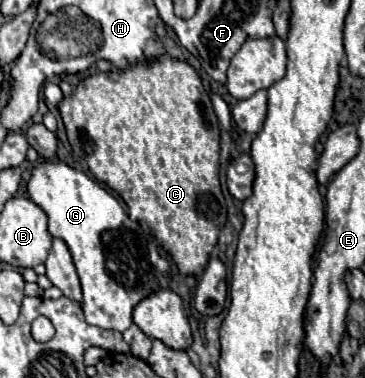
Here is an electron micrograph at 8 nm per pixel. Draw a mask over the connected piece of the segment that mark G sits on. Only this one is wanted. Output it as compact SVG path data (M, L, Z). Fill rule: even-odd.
M41 162L31 174L27 190L31 200L45 210L49 218L49 234L53 238L61 238L73 256L73 264L83 286L81 308L85 312L85 320L99 328L125 332L131 326L133 308L145 296L167 288L165 280L171 274L171 268L161 254L161 248L153 234L149 230L143 230L139 222L133 222L121 208L121 204L105 188L101 188L87 174L67 166L65 162Z

